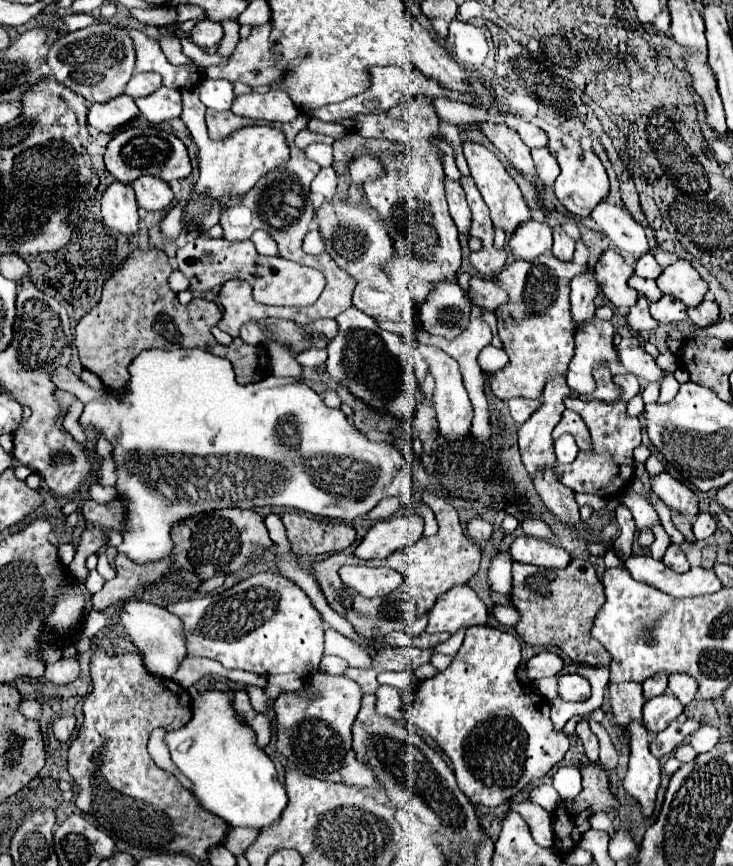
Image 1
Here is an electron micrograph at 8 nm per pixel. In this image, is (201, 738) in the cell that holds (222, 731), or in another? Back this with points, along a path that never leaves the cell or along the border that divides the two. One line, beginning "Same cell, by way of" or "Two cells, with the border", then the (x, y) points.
Same cell, by way of (212, 738)

